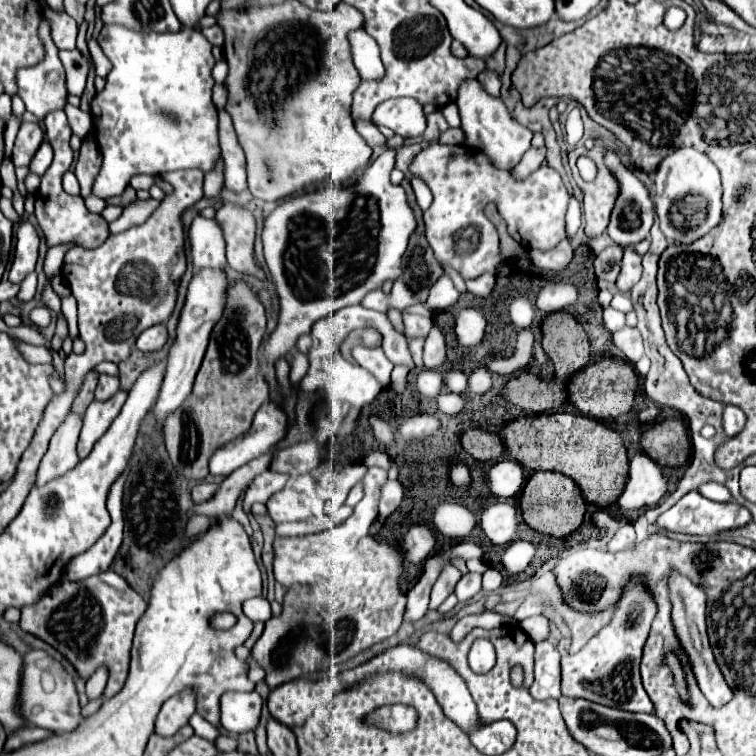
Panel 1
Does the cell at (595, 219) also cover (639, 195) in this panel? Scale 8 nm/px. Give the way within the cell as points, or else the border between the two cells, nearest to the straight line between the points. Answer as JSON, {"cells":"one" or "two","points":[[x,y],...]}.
{"cells":"two","points":[[607,231],[612,211],[620,196],[620,183],[618,183],[618,179],[614,175],[614,170],[608,167],[604,159],[604,155],[609,149]]}

